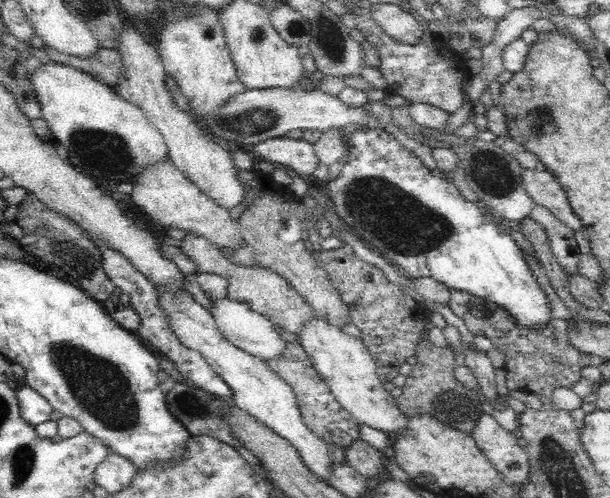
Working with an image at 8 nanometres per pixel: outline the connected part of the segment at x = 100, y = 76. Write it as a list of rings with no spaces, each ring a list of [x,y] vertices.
[[[48,46],[42,49],[57,63],[93,74],[93,76],[97,76],[98,81],[101,80],[101,82],[113,84],[113,86],[119,80],[120,71],[123,69],[123,64],[120,64],[119,51],[116,48],[108,49],[100,47],[91,58],[63,54]]]

